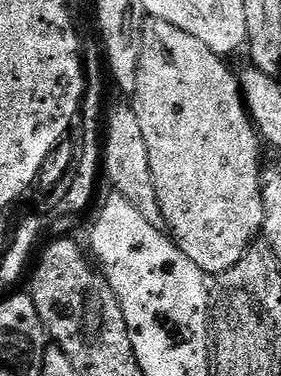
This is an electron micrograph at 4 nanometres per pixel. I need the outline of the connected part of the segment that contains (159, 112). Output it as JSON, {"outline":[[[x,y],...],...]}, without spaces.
{"outline":[[[148,18],[142,32],[142,56],[134,95],[134,109],[146,139],[150,176],[154,176],[154,192],[158,192],[164,226],[176,246],[208,276],[219,276],[234,268],[264,229],[260,191],[262,139],[240,97],[237,75],[214,51],[212,46],[190,36],[190,32],[182,32],[182,28],[166,24],[166,20]]]}

